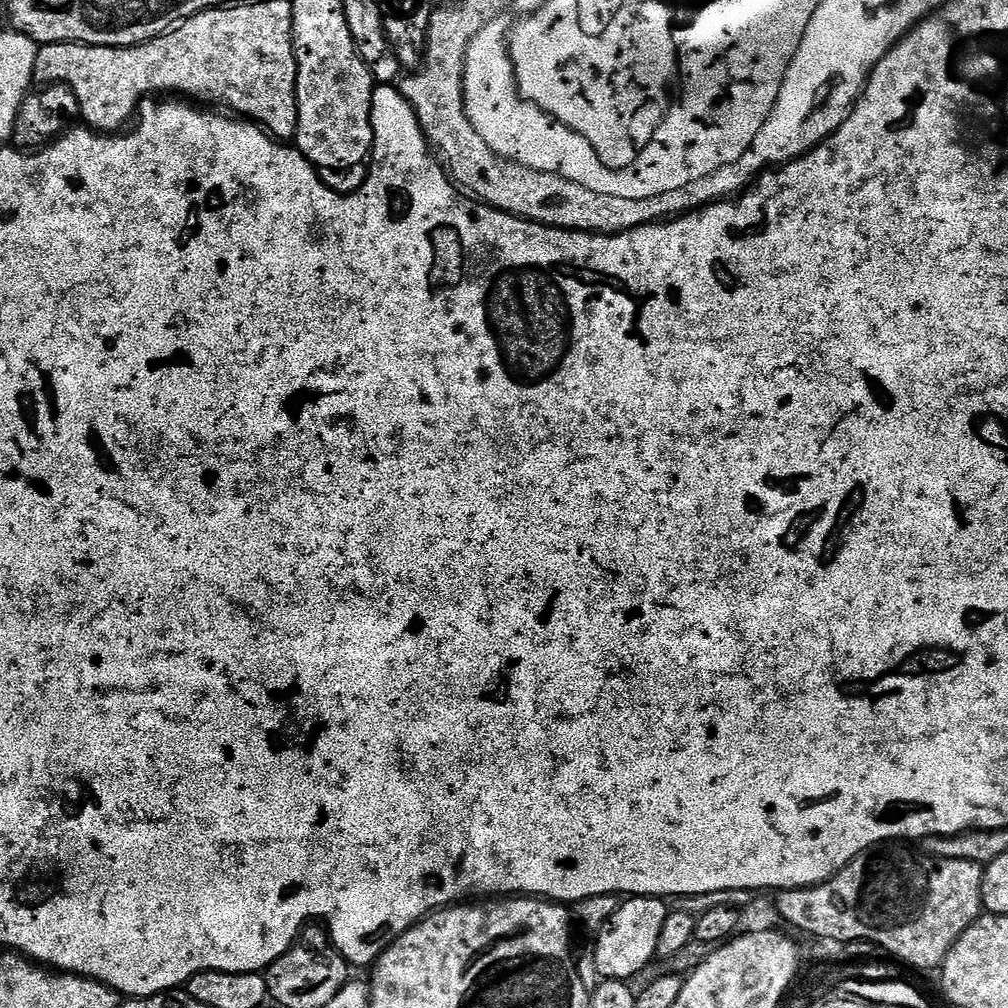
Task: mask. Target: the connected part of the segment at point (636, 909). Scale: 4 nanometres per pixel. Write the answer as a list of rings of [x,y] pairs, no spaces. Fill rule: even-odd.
[[[633,896],[621,903],[614,918],[610,918],[608,925],[595,937],[596,968],[603,979],[627,982],[657,959],[658,938],[670,911],[669,905],[664,904],[667,903],[655,896]]]

